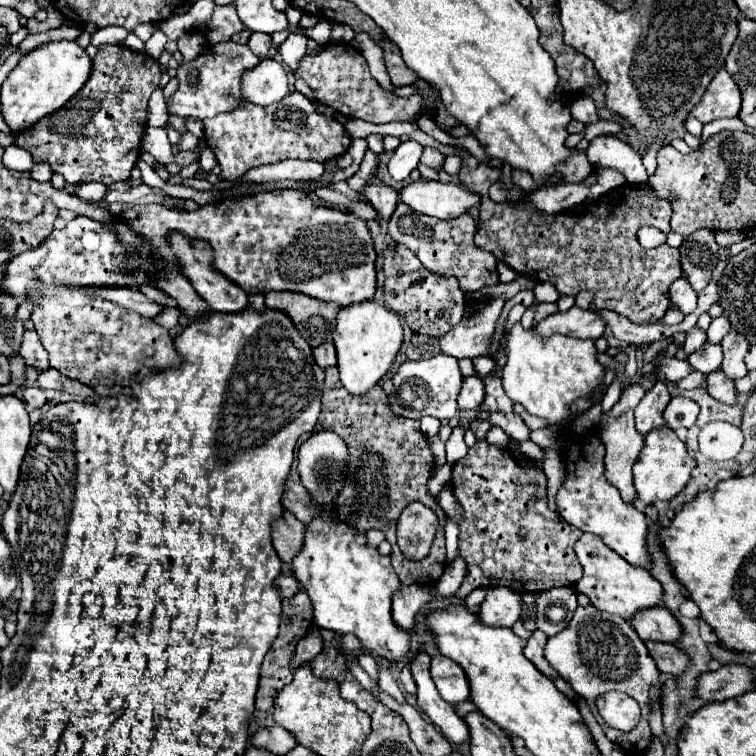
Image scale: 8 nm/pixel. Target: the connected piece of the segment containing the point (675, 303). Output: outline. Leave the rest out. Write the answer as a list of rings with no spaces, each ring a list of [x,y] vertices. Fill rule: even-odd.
[[[679,277],[675,283],[671,283],[669,299],[671,299],[671,307],[679,309],[683,315],[689,315],[697,307],[697,293],[691,289],[685,277]]]

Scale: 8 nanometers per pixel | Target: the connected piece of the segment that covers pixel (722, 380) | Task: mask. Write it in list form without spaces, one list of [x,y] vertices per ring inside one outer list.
[[[715,371],[707,377],[707,391],[709,391],[709,395],[713,395],[721,403],[727,403],[727,405],[737,403],[735,383],[731,379],[727,379],[721,371]]]

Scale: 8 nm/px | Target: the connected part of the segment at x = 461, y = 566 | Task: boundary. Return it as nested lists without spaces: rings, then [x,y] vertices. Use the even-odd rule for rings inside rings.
[[[457,554],[454,561],[445,567],[443,575],[436,584],[438,594],[444,598],[455,597],[455,593],[461,587],[465,575],[466,564],[463,558]]]

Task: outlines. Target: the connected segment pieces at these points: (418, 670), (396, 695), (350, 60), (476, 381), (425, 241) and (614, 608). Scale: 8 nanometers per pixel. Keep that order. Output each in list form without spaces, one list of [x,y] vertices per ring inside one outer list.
[[[421,653],[413,659],[411,673],[417,683],[417,705],[419,709],[441,729],[441,733],[455,745],[463,745],[469,741],[467,723],[457,715],[455,707],[449,705],[435,689],[431,673],[429,673],[431,657]]]
[[[379,669],[379,687],[381,687],[381,691],[383,691],[383,693],[391,695],[397,703],[401,703],[401,705],[405,703],[405,697],[403,697],[401,689],[397,687],[395,679],[391,677],[391,673],[389,673],[387,669]]]
[[[329,43],[317,53],[305,55],[299,61],[297,77],[303,79],[315,93],[317,101],[333,107],[345,117],[357,117],[371,123],[391,123],[391,121],[413,121],[421,111],[423,97],[419,93],[411,97],[397,97],[383,89],[369,73],[363,55],[349,43]]]
[[[465,377],[461,393],[459,393],[459,409],[463,411],[477,411],[481,409],[485,399],[485,387],[481,377]]]
[[[399,201],[395,213],[389,219],[389,237],[399,245],[409,247],[421,259],[425,269],[429,269],[431,273],[437,273],[441,277],[455,277],[463,293],[481,291],[483,287],[499,283],[497,259],[491,253],[477,249],[473,245],[473,235],[475,235],[475,221],[469,213],[441,221],[429,215],[419,215]]]
[[[583,533],[583,537],[575,545],[575,553],[583,567],[583,577],[581,577],[581,581],[577,581],[575,591],[585,593],[593,607],[619,615],[625,621],[631,621],[637,611],[661,605],[661,601],[663,601],[661,583],[655,577],[651,577],[651,573],[647,569],[629,565],[623,557],[619,557],[613,549],[609,549],[601,541],[601,537],[597,537],[593,533]]]

